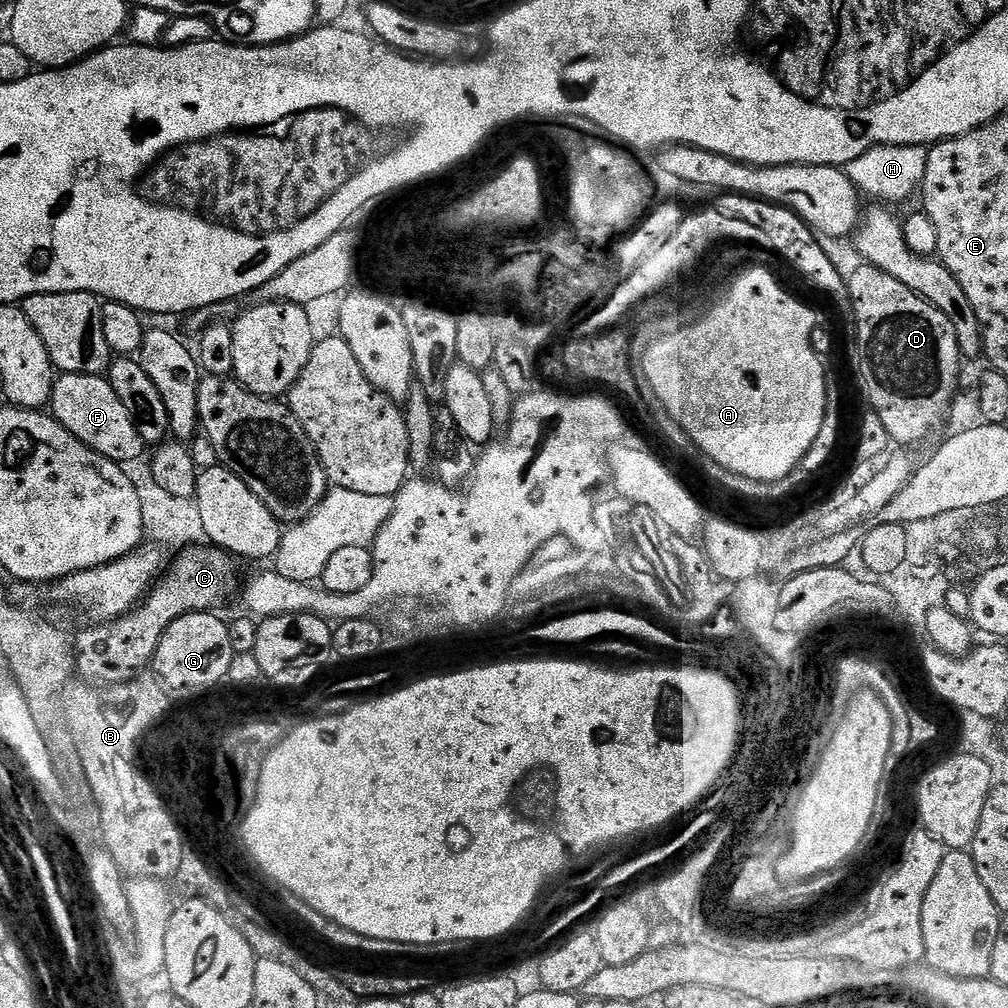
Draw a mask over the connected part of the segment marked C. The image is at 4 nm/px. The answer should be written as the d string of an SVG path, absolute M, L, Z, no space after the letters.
M195 546L195 547L185 547L183 551L181 551L180 557L177 558L176 561L169 563L167 565L166 571L159 577L158 580L149 588L147 595L144 596L142 600L132 609L132 611L126 613L124 616L118 617L116 620L112 621L112 623L97 623L95 626L88 626L88 629L85 632L80 632L77 636L74 636L74 668L77 673L80 672L85 681L91 682L96 686L111 686L113 684L125 684L126 681L133 679L134 674L140 674L145 671L144 668L153 663L156 658L156 651L158 650L158 642L162 638L162 634L166 629L169 628L171 624L173 624L179 616L185 616L187 612L212 612L213 610L220 610L216 608L220 608L224 603L227 602L228 599L231 598L232 595L237 595L238 592L238 584L236 588L236 564L237 561L233 559L228 552L224 551L221 548L215 546Z

